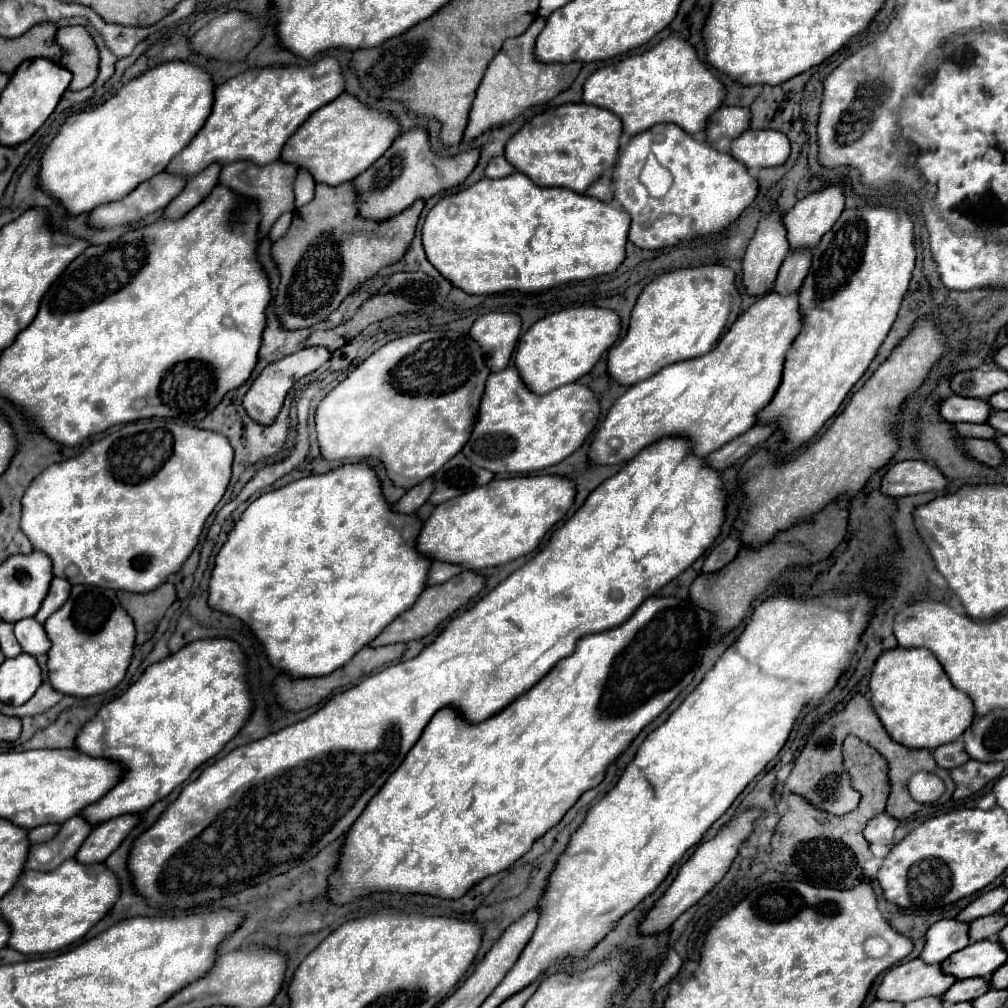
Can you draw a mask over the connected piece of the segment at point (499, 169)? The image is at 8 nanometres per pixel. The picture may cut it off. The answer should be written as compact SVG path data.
M496 156L496 158L492 158L492 160L488 162L484 174L486 174L488 178L502 178L502 176L508 176L512 170L514 170L514 168L506 162L504 156Z

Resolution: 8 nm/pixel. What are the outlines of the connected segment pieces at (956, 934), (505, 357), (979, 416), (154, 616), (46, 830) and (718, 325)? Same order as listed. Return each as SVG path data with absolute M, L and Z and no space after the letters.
M956 918L940 920L926 932L926 946L922 950L924 962L944 962L950 954L970 944L970 924Z
M488 312L474 322L470 336L482 346L492 372L508 366L520 338L520 330L522 320L514 312Z
M950 396L942 402L940 414L948 422L970 422L970 424L984 424L988 422L992 414L992 406L986 400L980 398L962 398L962 396Z
M170 582L146 594L130 594L122 598L122 608L132 616L134 626L158 626L168 606L176 600L176 590Z
M56 824L32 828L32 830L30 830L30 842L32 842L32 844L44 844L44 842L52 840L52 838L58 834L58 830L60 830L60 826L56 826Z
M720 264L682 268L658 276L642 290L632 310L626 338L610 348L610 376L630 386L654 376L668 364L710 352L738 318L740 302L734 270Z

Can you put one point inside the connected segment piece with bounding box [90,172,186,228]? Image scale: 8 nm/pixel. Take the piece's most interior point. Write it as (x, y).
(157, 192)

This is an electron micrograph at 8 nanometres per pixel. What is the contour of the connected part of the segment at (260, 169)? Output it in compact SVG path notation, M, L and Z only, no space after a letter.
M238 160L238 162L230 162L230 164L222 166L220 184L230 186L234 192L242 194L244 198L258 200L258 204L260 204L258 208L260 208L260 214L262 214L260 238L264 238L278 216L282 216L284 212L292 212L294 210L292 182L294 182L294 174L296 172L298 172L298 166L290 164L290 162L284 162L284 160L274 160L274 162L264 164L264 166L258 166L258 164L250 162L250 160Z

